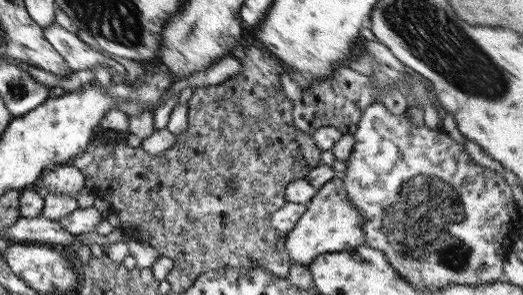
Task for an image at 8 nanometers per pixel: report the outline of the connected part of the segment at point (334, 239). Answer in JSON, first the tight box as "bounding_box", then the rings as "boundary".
{"bounding_box":[284,174,365,268],"boundary":[[[336,174],[307,202],[305,211],[300,215],[296,224],[285,233],[284,248],[288,260],[308,268],[308,264],[318,254],[352,251],[361,244],[365,244],[363,216],[346,198],[342,177]]]}

